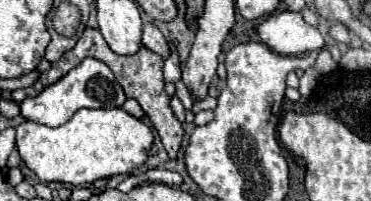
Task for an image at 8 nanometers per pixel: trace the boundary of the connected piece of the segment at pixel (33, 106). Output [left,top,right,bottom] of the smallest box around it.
[20,57,126,127]

